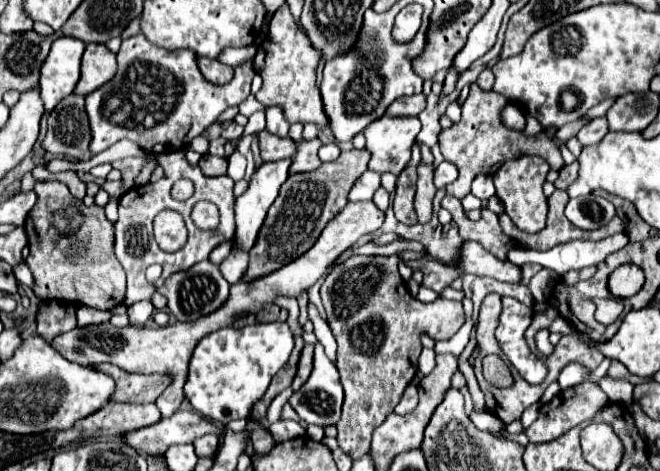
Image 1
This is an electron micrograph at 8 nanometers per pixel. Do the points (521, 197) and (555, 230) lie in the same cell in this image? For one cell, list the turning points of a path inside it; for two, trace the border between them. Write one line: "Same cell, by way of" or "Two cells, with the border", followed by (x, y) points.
Two cells, with the border (504, 213), (522, 231), (537, 233), (546, 226), (548, 199)

